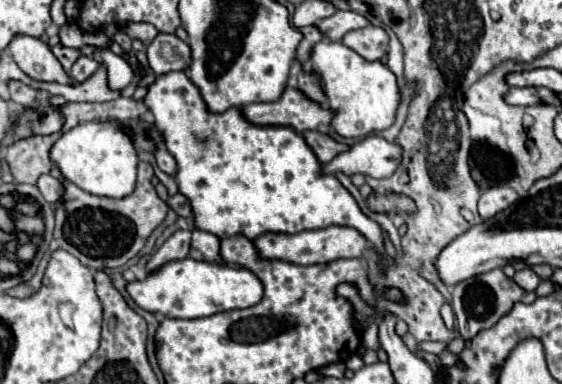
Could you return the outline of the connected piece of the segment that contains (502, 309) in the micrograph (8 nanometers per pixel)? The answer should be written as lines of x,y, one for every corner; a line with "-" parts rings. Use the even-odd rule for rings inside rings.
493,269
481,275
475,275
471,279
465,279
461,283
455,285
453,289
453,311
457,315
459,321
459,333
463,335
463,339
471,341
479,331
493,327
503,315
507,315
511,311
511,307
515,303
533,303
537,299
535,293
527,293
523,291
513,279
509,279
503,269

